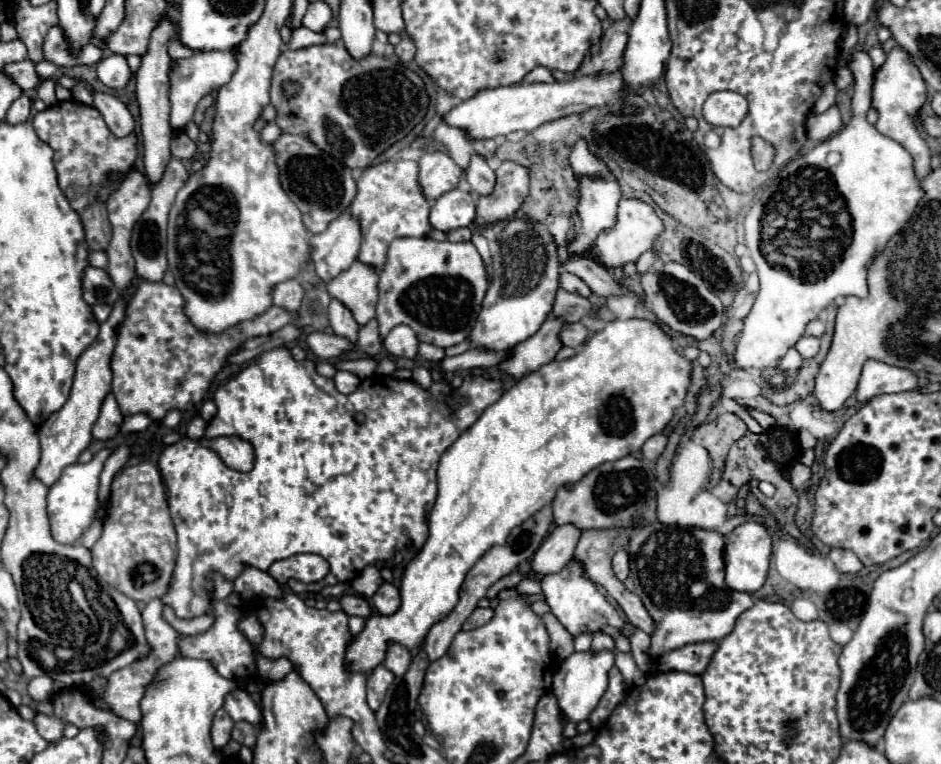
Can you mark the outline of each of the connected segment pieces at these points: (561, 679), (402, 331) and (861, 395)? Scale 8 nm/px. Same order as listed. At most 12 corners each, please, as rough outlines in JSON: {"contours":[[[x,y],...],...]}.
{"contours":[[[575,652],[553,676],[563,736],[607,688],[613,652]],[[395,326],[383,340],[391,356],[415,358],[419,340],[409,326]],[[867,360],[855,398],[865,404],[879,394],[917,388],[913,372]]]}

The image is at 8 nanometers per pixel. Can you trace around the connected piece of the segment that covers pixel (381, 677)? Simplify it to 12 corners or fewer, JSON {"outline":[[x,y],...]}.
{"outline":[[383,664],[367,680],[367,704],[381,706],[395,676]]}

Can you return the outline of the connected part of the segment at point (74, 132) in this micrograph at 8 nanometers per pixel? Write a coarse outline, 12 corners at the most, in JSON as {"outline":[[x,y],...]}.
{"outline":[[57,102],[33,118],[89,250],[111,240],[105,200],[137,158],[99,110]]}

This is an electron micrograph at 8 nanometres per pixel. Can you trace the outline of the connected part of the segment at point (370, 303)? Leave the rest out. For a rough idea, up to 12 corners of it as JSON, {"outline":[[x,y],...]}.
{"outline":[[353,262],[325,286],[357,324],[375,318],[375,268]]}

